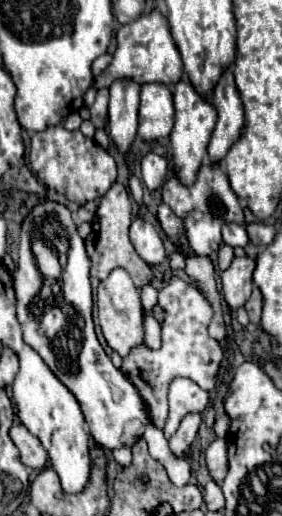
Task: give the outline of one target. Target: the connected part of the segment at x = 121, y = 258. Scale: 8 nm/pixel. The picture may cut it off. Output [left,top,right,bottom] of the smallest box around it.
[86,184,152,288]

